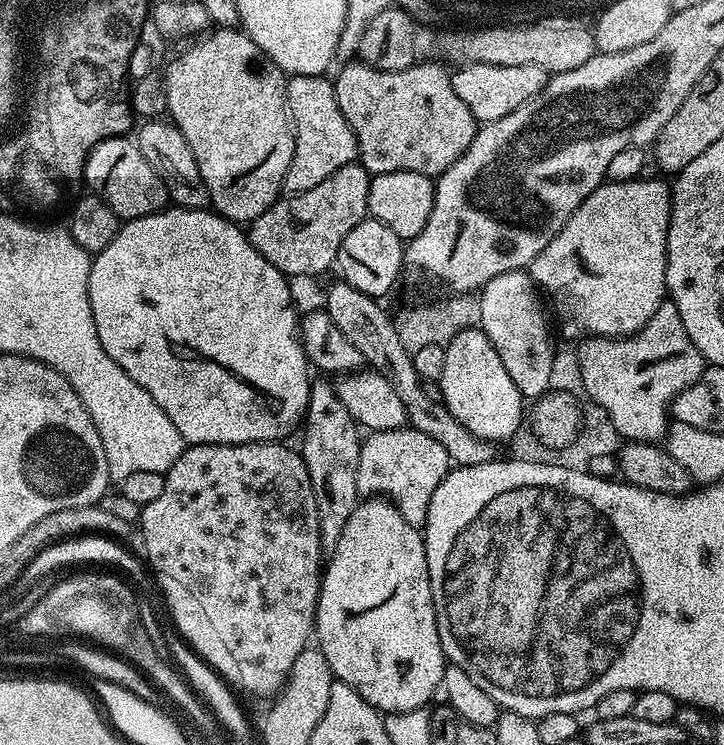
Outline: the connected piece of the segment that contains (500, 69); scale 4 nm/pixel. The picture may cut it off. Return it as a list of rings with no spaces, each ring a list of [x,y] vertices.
[[[469,64],[451,73],[454,94],[462,98],[466,110],[474,114],[480,124],[498,122],[498,118],[506,118],[506,114],[518,110],[522,102],[530,102],[548,85],[550,74],[542,70],[542,66],[494,66],[493,64]]]

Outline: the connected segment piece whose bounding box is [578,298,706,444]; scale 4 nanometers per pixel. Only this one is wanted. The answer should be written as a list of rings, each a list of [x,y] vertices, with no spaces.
[[[666,298],[654,310],[654,318],[646,322],[642,330],[632,336],[589,336],[578,344],[580,377],[584,387],[583,395],[589,396],[591,403],[606,412],[614,430],[625,441],[637,440],[654,444],[665,439],[670,428],[670,409],[672,399],[682,390],[694,386],[704,372],[706,361],[704,356],[690,342],[690,334],[686,334],[686,326],[682,326],[682,318],[678,314],[678,306],[674,306],[671,298]]]

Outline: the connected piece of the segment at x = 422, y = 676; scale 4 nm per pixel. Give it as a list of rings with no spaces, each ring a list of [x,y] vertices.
[[[364,498],[356,505],[354,514],[346,522],[346,530],[342,530],[342,538],[338,538],[338,546],[327,557],[326,567],[322,572],[320,582],[320,597],[316,607],[316,626],[314,629],[314,640],[320,652],[326,658],[335,679],[346,682],[370,706],[374,706],[381,714],[391,714],[393,712],[405,712],[406,710],[418,710],[425,707],[432,695],[441,691],[444,682],[444,670],[446,667],[446,657],[442,650],[442,642],[438,638],[438,622],[436,621],[436,611],[434,610],[434,598],[432,597],[432,587],[430,586],[430,574],[426,566],[426,550],[424,549],[424,537],[421,529],[410,526],[402,518],[402,514],[396,509],[396,505],[387,498]]]

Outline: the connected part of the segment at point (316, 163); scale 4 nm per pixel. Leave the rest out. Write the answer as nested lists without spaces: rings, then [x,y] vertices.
[[[327,75],[292,76],[288,82],[288,112],[292,115],[292,127],[296,129],[296,153],[286,170],[285,193],[314,190],[314,186],[330,178],[334,170],[357,159],[356,135],[342,110],[338,110],[336,90]]]

